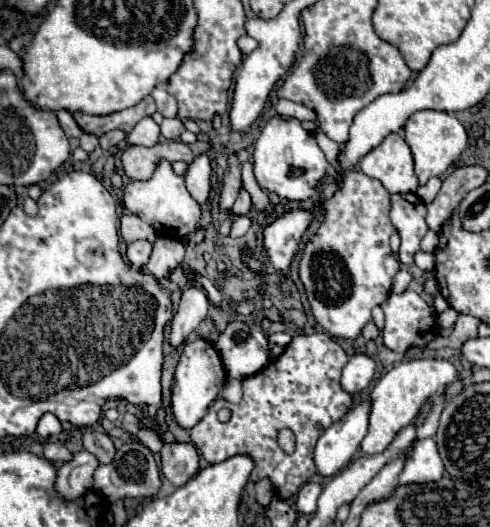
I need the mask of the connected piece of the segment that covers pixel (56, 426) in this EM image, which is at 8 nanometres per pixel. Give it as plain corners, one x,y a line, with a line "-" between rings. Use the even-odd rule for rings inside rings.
45,413
41,419
39,419
39,425
37,425
37,433
47,439
47,437
55,437
59,441
71,441
73,437
63,429
63,423
53,415
53,413

